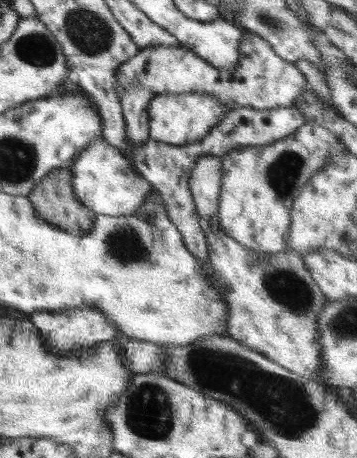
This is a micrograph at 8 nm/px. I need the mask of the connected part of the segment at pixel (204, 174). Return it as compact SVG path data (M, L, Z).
M202 154L190 171L190 193L201 218L217 215L220 190L222 189L221 157Z

